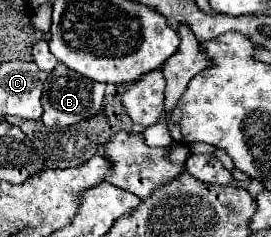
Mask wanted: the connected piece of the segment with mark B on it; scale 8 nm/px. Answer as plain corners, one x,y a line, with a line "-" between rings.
59,63
47,77
45,87
43,87
43,123
47,127
69,127
73,123
81,123
85,119
91,119
93,115
97,115
99,111
103,111
105,107
105,83
97,83
91,81
71,69
67,69
63,63

